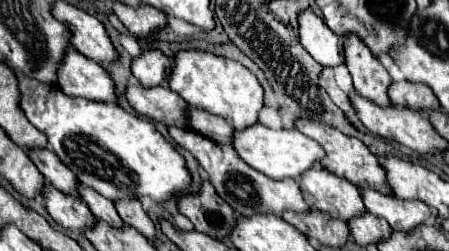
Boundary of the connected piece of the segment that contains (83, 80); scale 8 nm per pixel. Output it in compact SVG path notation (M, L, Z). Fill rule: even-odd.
M68 48L58 70L58 88L68 96L80 96L94 102L118 104L116 84L112 76L94 60L82 56L76 48Z

